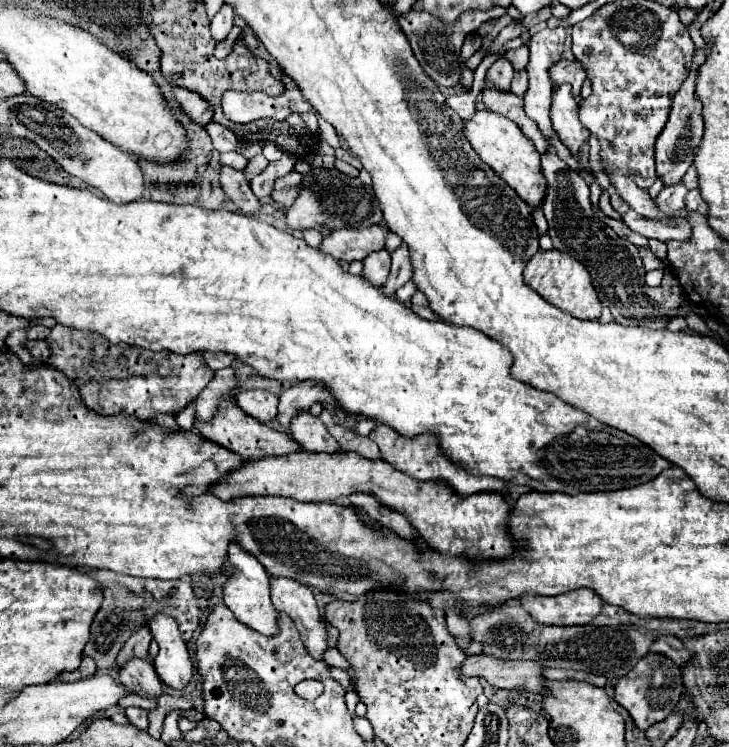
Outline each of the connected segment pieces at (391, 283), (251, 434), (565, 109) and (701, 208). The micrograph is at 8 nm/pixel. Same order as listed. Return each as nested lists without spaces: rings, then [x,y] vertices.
[[[402,244],[394,254],[392,254],[392,268],[388,274],[386,284],[382,286],[386,296],[394,296],[394,292],[404,286],[412,278],[412,266],[410,266],[410,252],[408,246]]]
[[[230,394],[230,398],[226,398],[226,400],[222,400],[218,414],[216,414],[210,422],[196,422],[194,426],[198,428],[198,432],[200,432],[204,438],[208,438],[208,440],[212,440],[212,442],[216,442],[216,444],[220,444],[220,446],[224,446],[224,448],[228,448],[228,450],[240,454],[240,456],[246,458],[246,460],[290,454],[290,452],[298,452],[298,450],[302,448],[294,438],[290,438],[288,432],[272,430],[272,428],[268,428],[266,424],[258,422],[256,418],[244,414],[244,412],[236,406],[236,402],[234,402],[234,394]]]
[[[562,84],[554,90],[552,106],[550,106],[550,120],[552,120],[556,134],[564,142],[564,146],[574,156],[578,156],[578,148],[582,146],[584,140],[588,140],[590,132],[578,120],[578,104],[572,96],[570,84]]]
[[[690,190],[686,196],[686,210],[694,210],[700,214],[708,214],[708,204],[702,200],[700,190]]]

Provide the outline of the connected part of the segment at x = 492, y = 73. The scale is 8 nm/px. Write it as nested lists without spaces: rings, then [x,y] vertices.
[[[498,58],[494,66],[486,72],[486,84],[500,90],[500,92],[510,92],[510,80],[512,80],[514,68],[506,58]]]

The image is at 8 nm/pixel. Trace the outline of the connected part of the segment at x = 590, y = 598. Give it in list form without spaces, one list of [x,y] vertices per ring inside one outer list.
[[[590,588],[570,590],[558,596],[524,594],[522,606],[542,624],[588,624],[602,608],[602,598]]]

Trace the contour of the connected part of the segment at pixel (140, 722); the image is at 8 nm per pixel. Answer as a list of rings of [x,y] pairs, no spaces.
[[[130,706],[130,708],[124,710],[124,714],[126,714],[128,722],[134,724],[136,728],[140,728],[140,730],[146,730],[148,728],[148,714],[146,714],[146,710],[136,708],[136,706]]]

